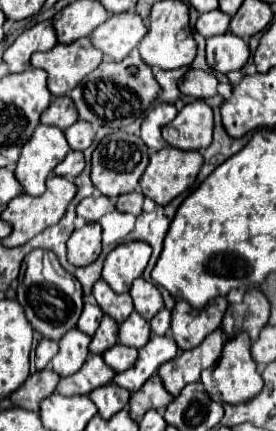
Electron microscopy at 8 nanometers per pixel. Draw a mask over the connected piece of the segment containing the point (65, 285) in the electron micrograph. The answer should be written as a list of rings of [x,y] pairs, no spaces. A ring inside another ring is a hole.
[[[34,249],[22,261],[18,279],[18,303],[24,307],[26,319],[30,321],[34,331],[38,331],[46,339],[58,341],[78,323],[78,317],[82,313],[82,287],[78,279],[58,263],[54,253],[46,253],[44,249]],[[46,255],[52,269],[50,273],[46,273],[46,263],[44,263]]]

